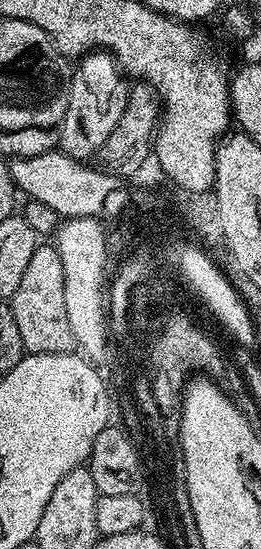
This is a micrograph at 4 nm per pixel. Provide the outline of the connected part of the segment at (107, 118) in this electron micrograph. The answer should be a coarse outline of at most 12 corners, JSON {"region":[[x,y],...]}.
{"region":[[106,51],[71,75],[58,148],[94,158],[127,106],[129,81]]}

